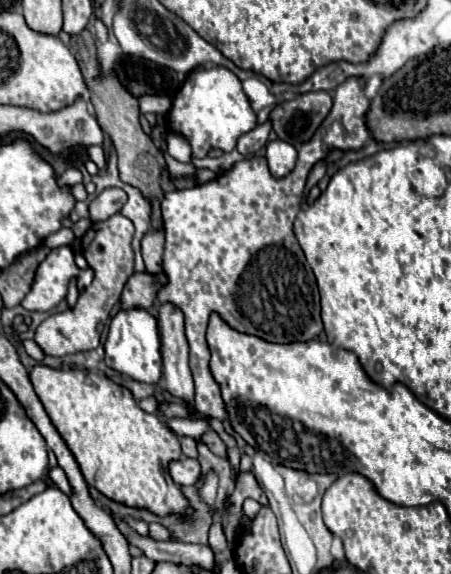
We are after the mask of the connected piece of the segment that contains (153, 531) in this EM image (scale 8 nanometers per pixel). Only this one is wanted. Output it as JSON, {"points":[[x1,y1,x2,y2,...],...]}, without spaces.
{"points":[[150,524,150,536,154,540,176,540,172,536,172,532,166,526,162,526,162,524]]}

